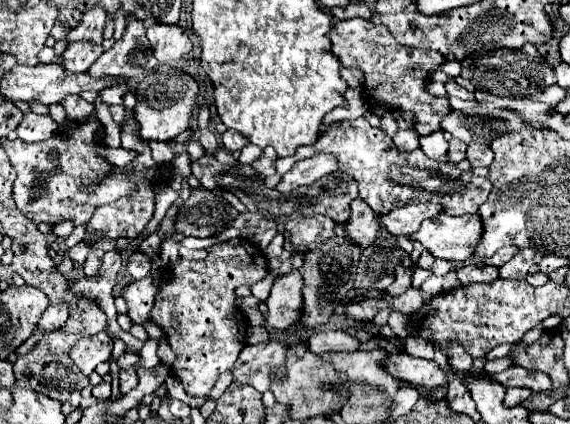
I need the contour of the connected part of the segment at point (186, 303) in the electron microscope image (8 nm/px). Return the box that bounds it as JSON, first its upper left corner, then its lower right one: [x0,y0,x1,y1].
[151,238,267,396]

